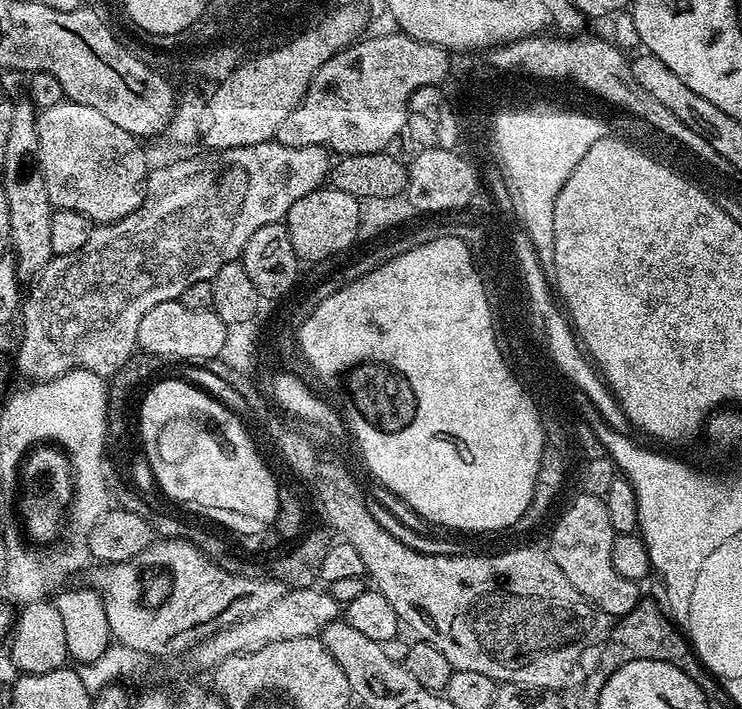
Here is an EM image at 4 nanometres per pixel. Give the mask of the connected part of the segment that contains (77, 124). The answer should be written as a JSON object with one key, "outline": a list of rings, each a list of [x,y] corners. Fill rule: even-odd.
{"outline":[[[71,102],[43,109],[36,117],[36,129],[40,169],[53,209],[74,210],[97,225],[113,224],[138,211],[150,163],[137,137],[114,126],[100,111]]]}

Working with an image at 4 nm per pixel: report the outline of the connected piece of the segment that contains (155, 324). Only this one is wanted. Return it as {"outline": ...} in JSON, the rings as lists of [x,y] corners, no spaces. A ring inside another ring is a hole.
{"outline":[[[179,300],[162,302],[154,306],[154,310],[146,310],[142,314],[142,322],[138,322],[138,334],[136,335],[136,347],[141,353],[155,356],[161,361],[164,360],[203,360],[209,362],[221,357],[229,347],[227,332],[229,325],[218,318],[218,314],[211,310],[190,310],[182,306]]]}

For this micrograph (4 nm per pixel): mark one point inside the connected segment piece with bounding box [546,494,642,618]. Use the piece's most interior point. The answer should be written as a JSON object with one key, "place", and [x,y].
{"place":[581,539]}

